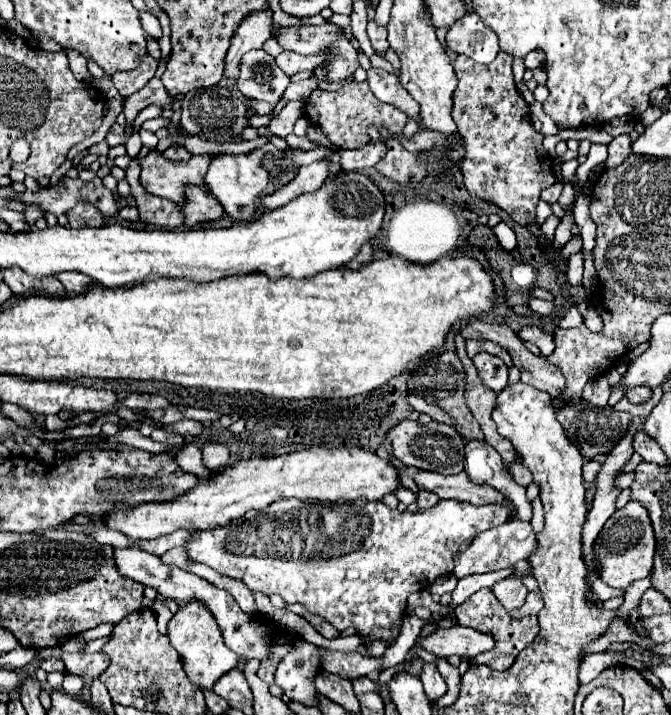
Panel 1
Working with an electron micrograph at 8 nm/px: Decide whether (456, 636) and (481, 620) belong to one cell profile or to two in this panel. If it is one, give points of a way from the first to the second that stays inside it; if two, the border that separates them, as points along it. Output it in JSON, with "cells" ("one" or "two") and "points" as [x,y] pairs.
{"cells":"two","points":[[456,622],[460,626],[467,626],[474,628],[475,631],[492,635],[495,640],[494,648],[489,649],[489,651],[474,657],[466,657]]}

